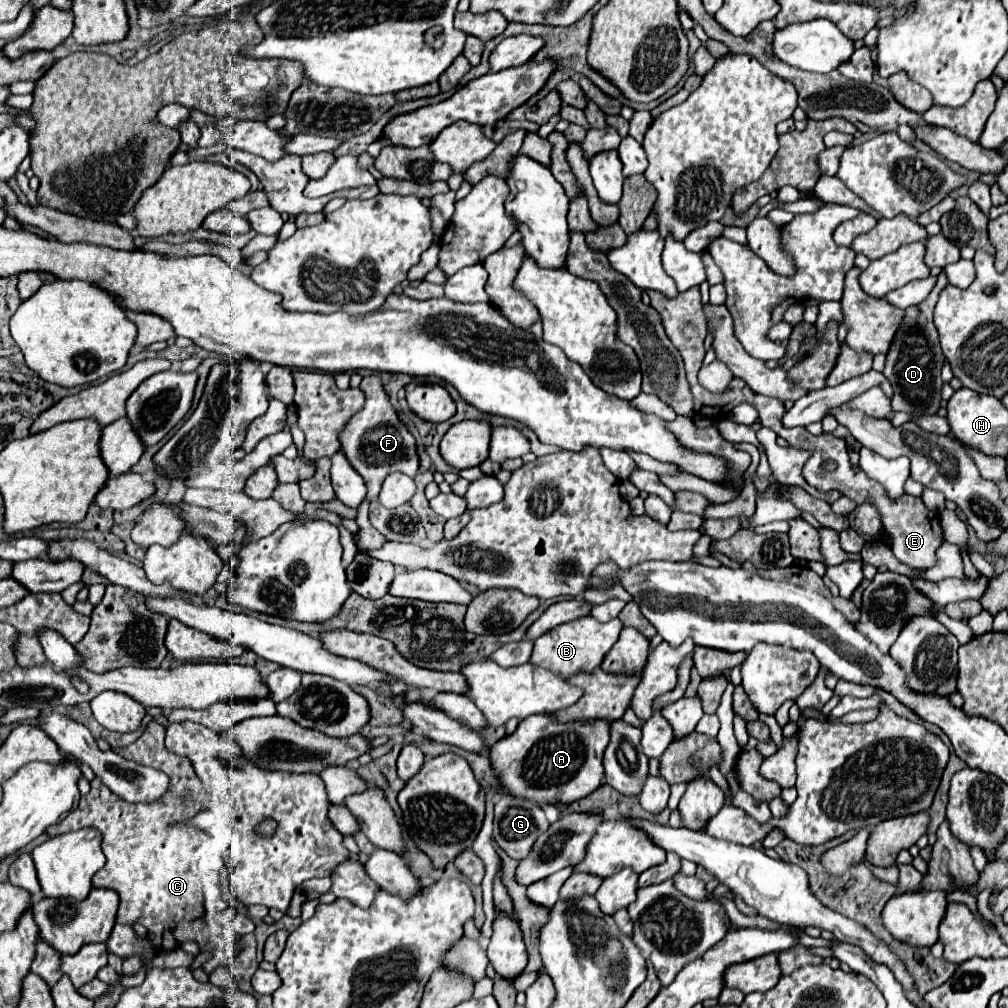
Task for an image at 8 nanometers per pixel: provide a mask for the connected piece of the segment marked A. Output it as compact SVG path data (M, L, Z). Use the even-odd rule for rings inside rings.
M537 714L533 718L525 718L519 722L517 730L491 746L491 770L497 776L499 784L507 794L517 798L533 800L537 806L557 804L567 806L575 800L585 798L593 790L601 786L603 780L603 752L609 742L609 722L607 720L591 720L591 722L569 722L559 724L549 714Z

